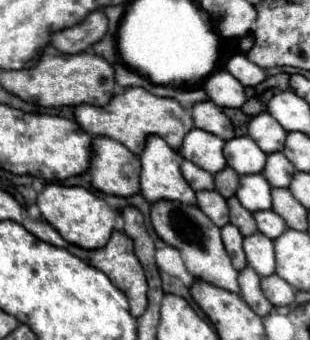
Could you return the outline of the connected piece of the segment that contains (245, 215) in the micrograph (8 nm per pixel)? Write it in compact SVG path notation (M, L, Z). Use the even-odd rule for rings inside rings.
M228 198L228 206L230 206L230 222L234 226L238 226L238 230L244 234L244 236L250 236L250 234L256 234L258 232L258 226L256 226L256 220L254 220L254 214L248 212L240 202L238 198Z

